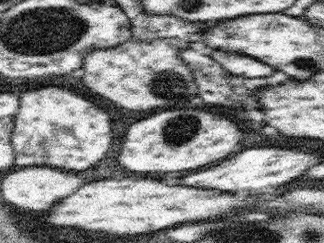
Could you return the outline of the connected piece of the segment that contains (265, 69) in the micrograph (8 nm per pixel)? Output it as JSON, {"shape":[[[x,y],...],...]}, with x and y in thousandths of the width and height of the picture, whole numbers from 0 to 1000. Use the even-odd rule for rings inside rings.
{"shape":[[[660,202],[648,226],[667,247],[701,296],[731,313],[769,321],[840,317],[855,300],[852,284],[840,284],[836,267],[796,251],[772,226],[747,218],[698,218],[685,202]]]}

